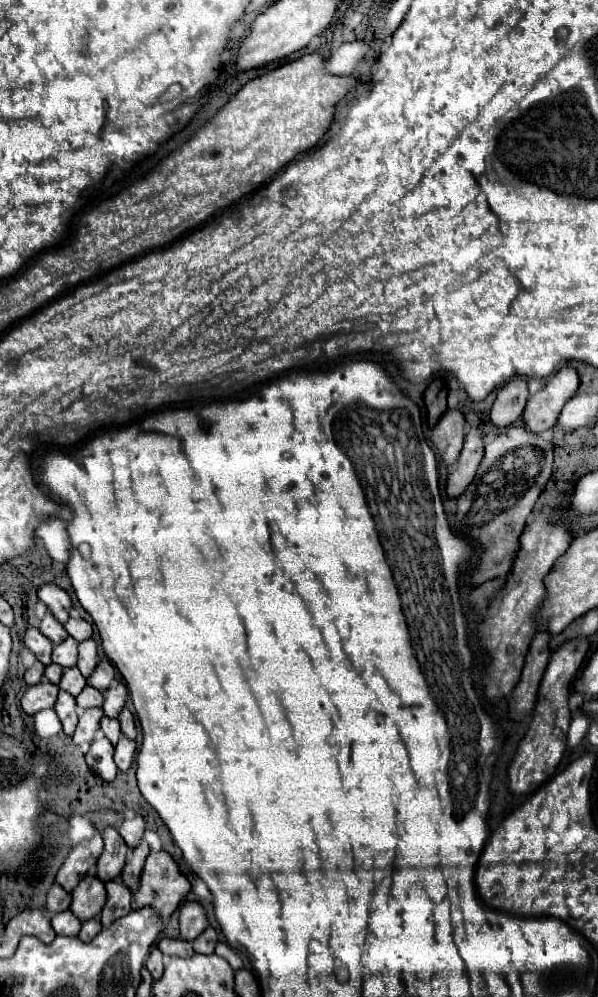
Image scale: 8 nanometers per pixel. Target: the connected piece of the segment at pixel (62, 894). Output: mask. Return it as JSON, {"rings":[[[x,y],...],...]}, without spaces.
{"rings":[[[54,883],[48,891],[48,899],[46,899],[46,909],[48,913],[60,913],[66,911],[72,903],[72,895],[70,891],[66,891],[64,887],[60,887],[58,883]]]}

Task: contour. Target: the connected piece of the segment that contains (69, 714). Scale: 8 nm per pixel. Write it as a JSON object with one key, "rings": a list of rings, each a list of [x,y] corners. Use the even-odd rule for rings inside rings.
{"rings":[[[60,691],[58,701],[56,701],[56,705],[54,705],[54,711],[56,711],[58,717],[60,717],[60,723],[62,723],[62,727],[64,727],[64,733],[66,733],[66,735],[72,735],[76,729],[75,697],[66,693],[66,691]]]}

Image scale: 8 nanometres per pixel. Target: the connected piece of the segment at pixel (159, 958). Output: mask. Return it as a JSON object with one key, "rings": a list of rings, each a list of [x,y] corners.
{"rings":[[[152,947],[152,951],[150,951],[150,957],[148,957],[148,961],[146,961],[146,967],[148,967],[148,971],[152,973],[152,977],[154,979],[160,979],[160,975],[162,975],[162,963],[164,963],[164,955],[160,953],[160,949],[158,947]]]}

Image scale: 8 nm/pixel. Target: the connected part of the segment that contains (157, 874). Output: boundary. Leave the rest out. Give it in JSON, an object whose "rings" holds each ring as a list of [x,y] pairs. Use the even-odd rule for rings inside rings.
{"rings":[[[150,853],[134,893],[134,909],[152,907],[160,917],[170,917],[188,895],[190,881],[180,873],[176,861],[166,853]]]}

